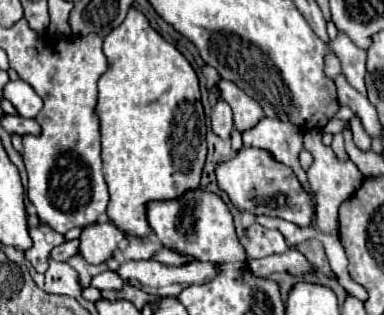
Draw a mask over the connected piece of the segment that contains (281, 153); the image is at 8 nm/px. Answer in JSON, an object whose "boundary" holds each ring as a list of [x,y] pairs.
{"boundary":[[[265,117],[253,129],[243,133],[243,145],[267,149],[269,153],[273,153],[275,161],[293,169],[305,189],[309,187],[305,171],[299,165],[299,151],[303,149],[303,131],[297,129],[293,123]]]}

